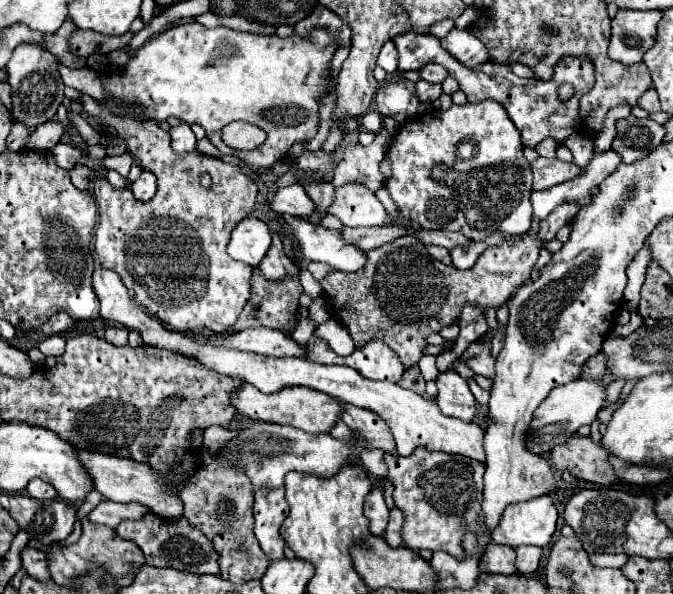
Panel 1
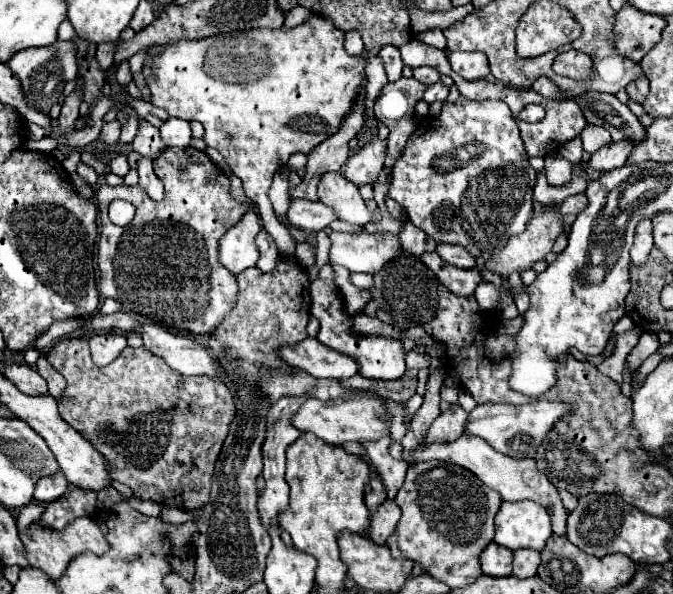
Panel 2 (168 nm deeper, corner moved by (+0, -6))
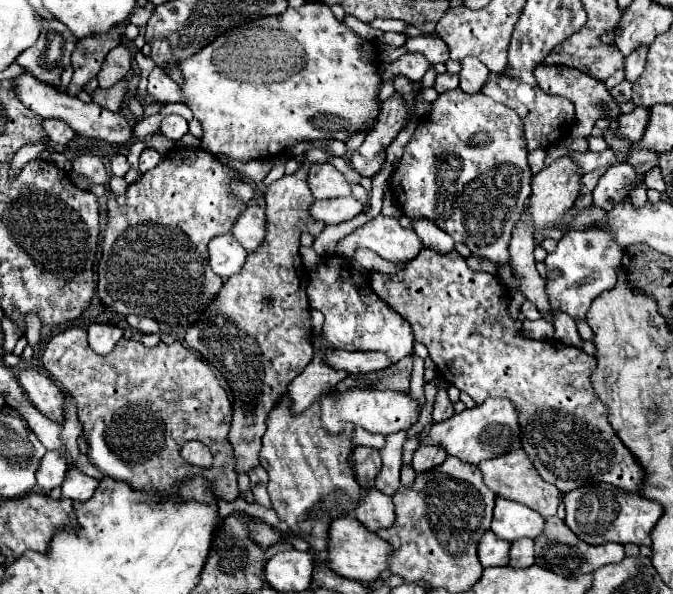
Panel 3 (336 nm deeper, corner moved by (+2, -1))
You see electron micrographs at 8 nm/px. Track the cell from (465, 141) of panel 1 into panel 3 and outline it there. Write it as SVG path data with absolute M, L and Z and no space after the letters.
M459 88L443 92L433 102L431 114L417 122L391 178L391 186L391 192L407 218L429 218L455 242L463 242L475 256L485 256L499 266L507 264L511 230L531 196L531 168L527 164L527 142L519 116L485 94L469 96Z

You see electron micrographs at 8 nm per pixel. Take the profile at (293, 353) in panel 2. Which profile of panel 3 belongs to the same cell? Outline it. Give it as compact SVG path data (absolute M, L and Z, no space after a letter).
M325 350L327 362L337 370L347 370L349 374L363 374L373 370L385 370L391 366L387 354L383 352L345 352L345 350Z

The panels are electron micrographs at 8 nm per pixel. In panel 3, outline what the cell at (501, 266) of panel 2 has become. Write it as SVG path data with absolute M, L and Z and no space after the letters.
M563 156L559 160L555 160L553 164L545 166L531 182L533 186L533 192L531 192L531 198L529 198L529 212L533 216L533 222L537 228L551 228L555 226L555 222L573 206L573 202L577 200L579 196L579 190L581 190L581 168L573 162L573 158L569 156Z

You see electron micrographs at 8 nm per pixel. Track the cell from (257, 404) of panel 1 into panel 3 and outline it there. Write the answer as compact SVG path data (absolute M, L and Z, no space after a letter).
M353 388L351 392L333 396L323 396L321 404L321 420L331 434L339 434L347 422L353 426L361 426L371 434L393 434L399 430L409 430L419 420L419 404L413 400L411 392L395 392L395 390L361 390Z

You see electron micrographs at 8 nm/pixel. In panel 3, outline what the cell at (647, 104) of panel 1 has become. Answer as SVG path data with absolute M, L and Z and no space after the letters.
M639 46L625 58L625 78L627 80L635 82L641 76L645 68L645 56L647 56L647 46Z

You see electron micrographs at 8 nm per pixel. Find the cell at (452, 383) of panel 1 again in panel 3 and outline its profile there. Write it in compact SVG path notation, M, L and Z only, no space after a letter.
M419 446L413 456L413 470L417 474L423 474L435 466L439 466L445 460L445 450L441 446Z

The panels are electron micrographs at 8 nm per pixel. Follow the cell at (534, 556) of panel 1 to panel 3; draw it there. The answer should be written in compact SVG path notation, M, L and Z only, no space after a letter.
M519 538L519 540L511 542L509 566L527 568L533 562L535 562L535 552L533 552L533 540L531 538Z

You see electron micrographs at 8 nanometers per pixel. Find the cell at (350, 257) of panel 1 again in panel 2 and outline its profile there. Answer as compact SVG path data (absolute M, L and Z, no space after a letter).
M331 233L329 263L353 273L377 273L393 255L401 253L391 233Z

